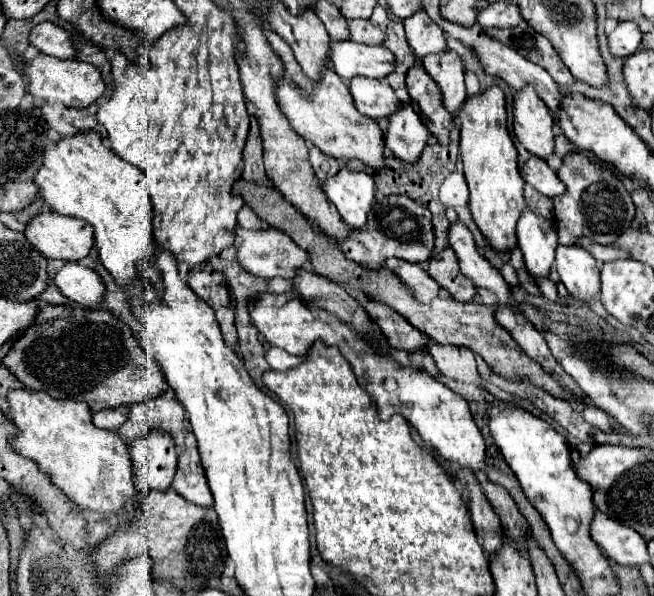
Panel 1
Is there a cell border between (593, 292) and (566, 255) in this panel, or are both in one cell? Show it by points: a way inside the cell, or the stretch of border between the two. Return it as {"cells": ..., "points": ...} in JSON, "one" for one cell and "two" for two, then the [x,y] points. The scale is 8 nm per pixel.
{"cells":"one","points":[[582,274]]}

